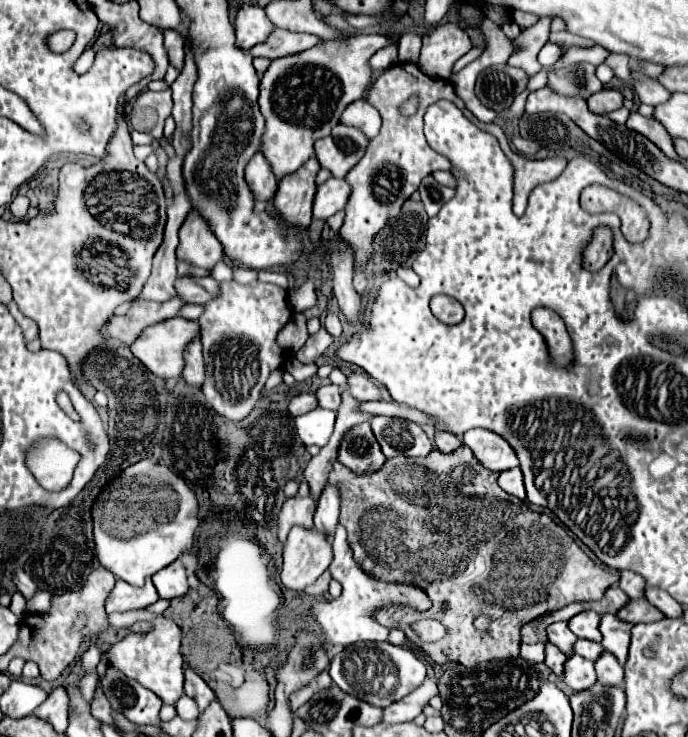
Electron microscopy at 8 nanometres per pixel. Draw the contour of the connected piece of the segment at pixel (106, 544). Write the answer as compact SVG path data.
M141 460L125 468L115 480L111 480L93 502L91 516L93 516L93 542L99 564L109 572L113 572L117 578L133 586L141 586L145 578L169 566L175 558L179 558L181 552L189 550L193 546L193 536L199 526L197 498L183 482L183 478L179 478L167 466L149 460Z

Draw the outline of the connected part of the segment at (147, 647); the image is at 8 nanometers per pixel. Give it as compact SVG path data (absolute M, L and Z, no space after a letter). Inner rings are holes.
M159 616L155 622L155 630L147 634L127 634L123 640L115 642L101 654L101 660L127 678L137 680L143 688L151 690L155 696L161 698L163 704L175 704L183 696L183 658L179 652L181 646L181 630L173 620Z

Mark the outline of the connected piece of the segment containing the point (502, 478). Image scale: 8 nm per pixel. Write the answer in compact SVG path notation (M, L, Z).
M511 468L507 472L499 474L499 486L519 500L525 500L525 486L523 486L523 474L519 468Z

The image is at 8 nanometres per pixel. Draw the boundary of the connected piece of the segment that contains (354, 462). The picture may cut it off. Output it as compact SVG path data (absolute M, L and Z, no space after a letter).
M363 422L343 434L337 450L337 460L355 474L367 474L379 470L387 458L371 432L371 424Z

